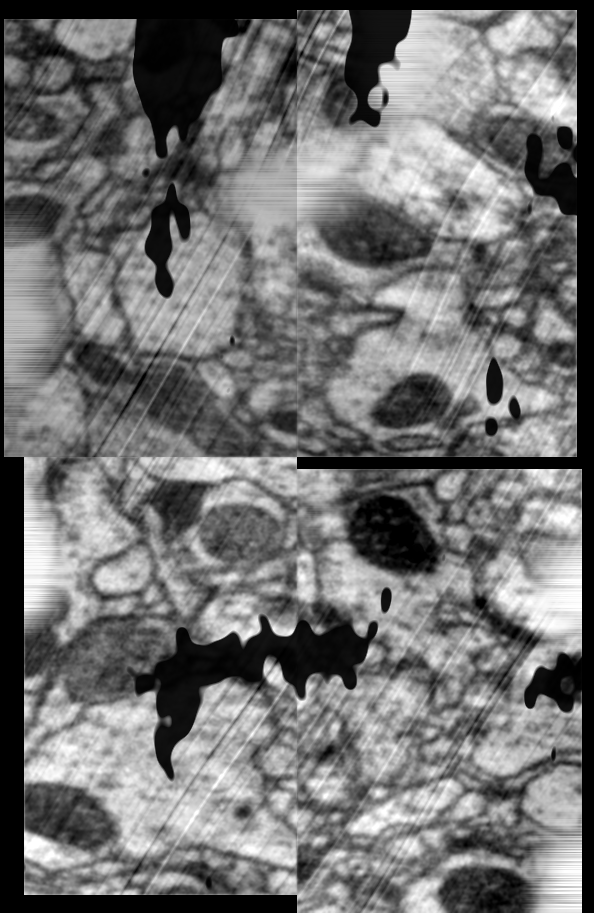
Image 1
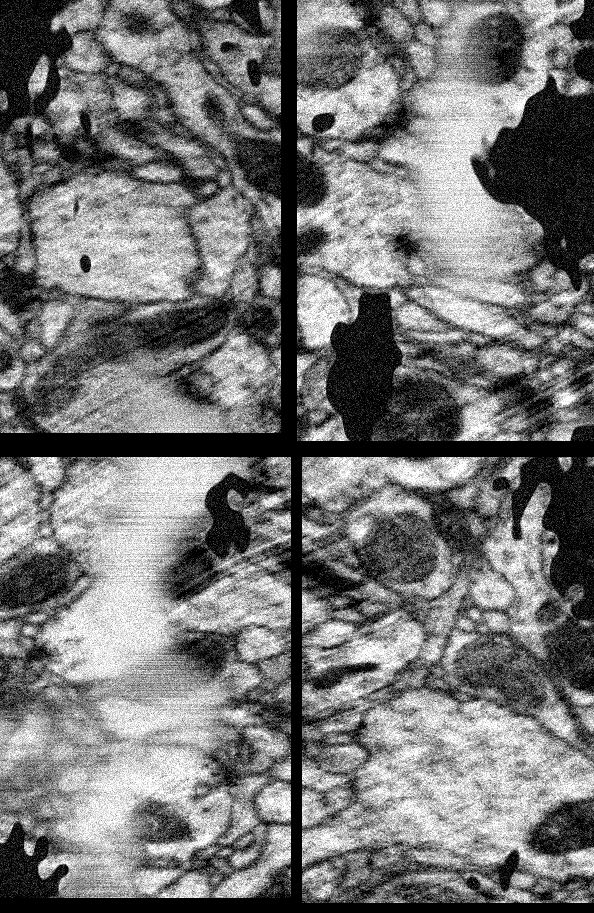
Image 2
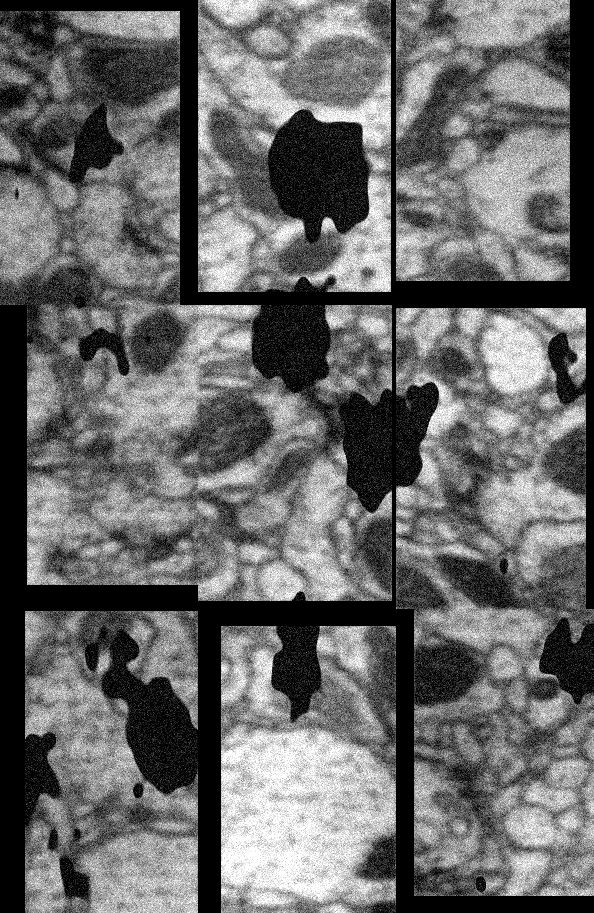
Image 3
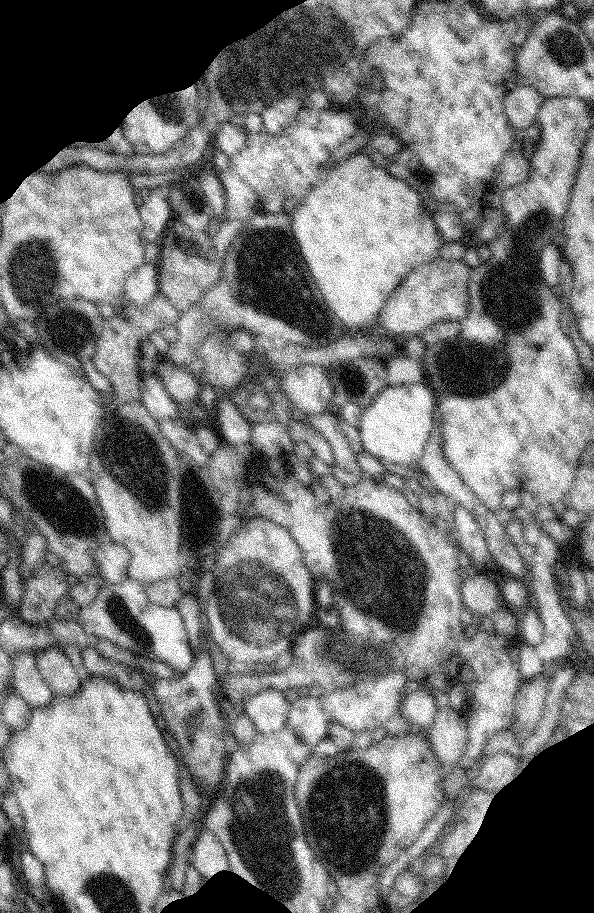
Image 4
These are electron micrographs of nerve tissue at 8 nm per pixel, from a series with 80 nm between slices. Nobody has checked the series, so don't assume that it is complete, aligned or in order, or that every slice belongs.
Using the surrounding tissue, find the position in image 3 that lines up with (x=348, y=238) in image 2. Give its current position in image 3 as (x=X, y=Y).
(x=359, y=250)

